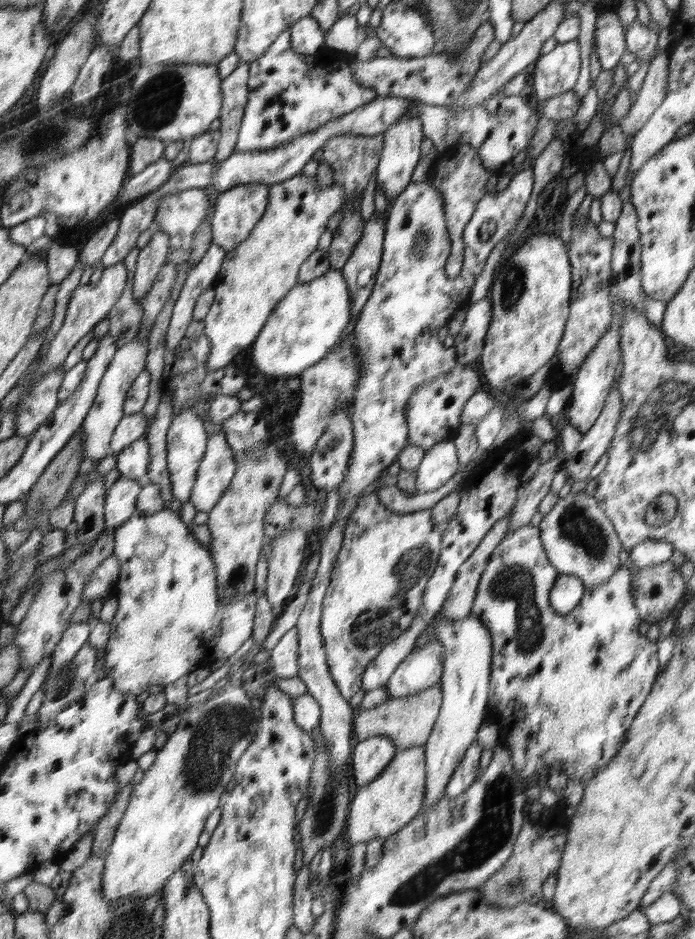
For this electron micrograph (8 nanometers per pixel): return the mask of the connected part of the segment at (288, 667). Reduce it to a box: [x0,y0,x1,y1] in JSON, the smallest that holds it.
[272,629,299,678]

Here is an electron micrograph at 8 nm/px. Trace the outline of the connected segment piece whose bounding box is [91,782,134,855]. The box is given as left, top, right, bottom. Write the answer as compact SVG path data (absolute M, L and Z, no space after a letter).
M132 782L122 786L119 790L118 798L114 802L114 806L103 816L100 823L95 826L91 855L108 852L108 848L115 837L117 826L120 824L121 818L129 805L133 787L134 784Z

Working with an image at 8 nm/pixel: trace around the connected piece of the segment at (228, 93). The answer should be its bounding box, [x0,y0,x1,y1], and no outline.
[211,64,249,162]

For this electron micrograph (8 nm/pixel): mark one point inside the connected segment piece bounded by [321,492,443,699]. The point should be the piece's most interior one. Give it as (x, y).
(387, 558)

